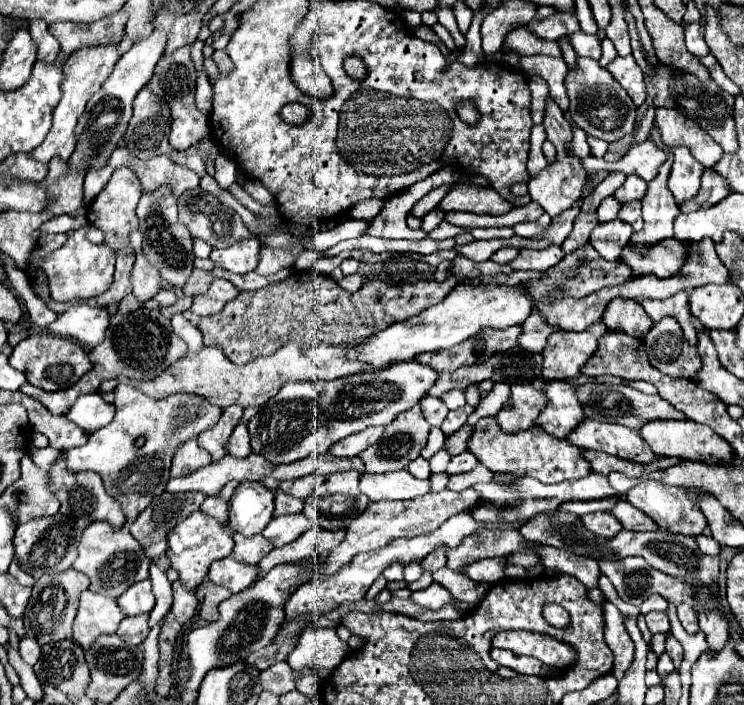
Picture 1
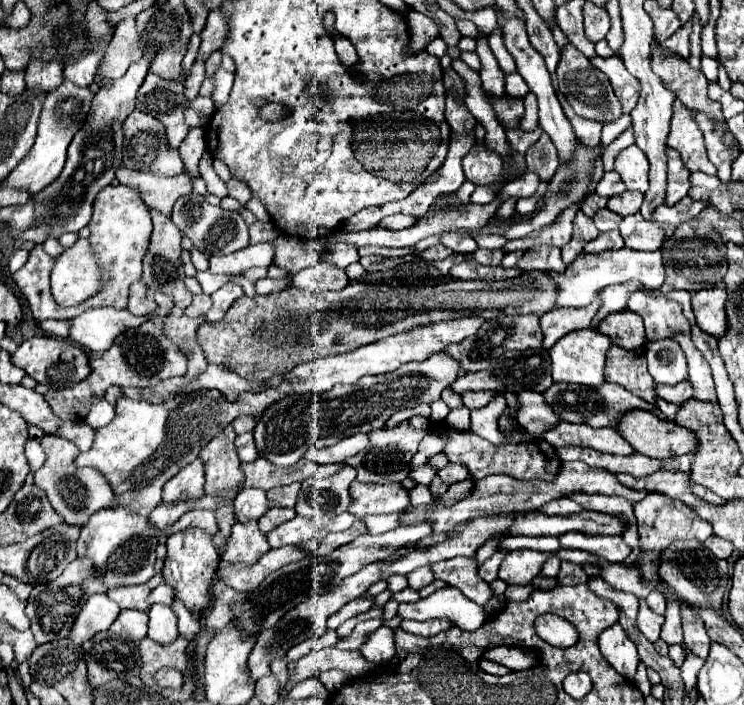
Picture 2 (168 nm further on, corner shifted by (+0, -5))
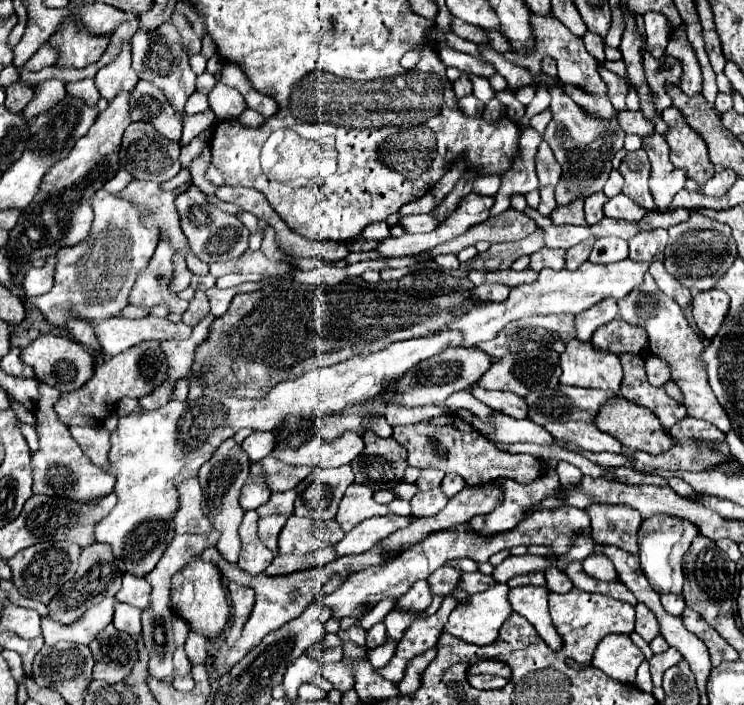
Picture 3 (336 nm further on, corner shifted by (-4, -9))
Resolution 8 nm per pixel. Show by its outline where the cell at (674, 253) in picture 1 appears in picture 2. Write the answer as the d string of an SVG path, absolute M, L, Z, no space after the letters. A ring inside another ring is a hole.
M629 248L621 250L609 250L601 254L585 254L579 256L571 266L567 266L565 272L555 274L547 272L555 284L557 284L557 300L555 306L589 306L593 300L597 300L603 292L603 288L611 284L625 284L629 280L639 280L647 288L661 288L665 282L665 268L661 264L661 250L655 252L637 252Z

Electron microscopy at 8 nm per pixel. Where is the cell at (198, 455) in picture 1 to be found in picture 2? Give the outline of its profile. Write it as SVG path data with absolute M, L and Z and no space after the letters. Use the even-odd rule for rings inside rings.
M197 458L189 466L185 466L175 478L171 478L163 486L163 502L173 504L179 500L195 500L203 496L203 484L205 484L205 472L203 462Z

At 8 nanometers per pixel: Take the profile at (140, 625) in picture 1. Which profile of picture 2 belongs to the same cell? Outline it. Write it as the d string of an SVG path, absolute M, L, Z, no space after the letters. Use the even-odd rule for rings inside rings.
M121 610L117 620L111 624L111 632L125 640L139 642L147 636L147 614L139 610Z

